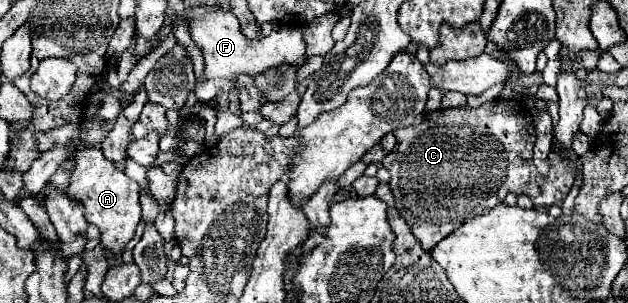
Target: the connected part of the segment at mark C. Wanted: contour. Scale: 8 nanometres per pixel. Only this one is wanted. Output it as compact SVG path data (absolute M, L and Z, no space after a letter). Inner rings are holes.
M496 98L480 108L460 106L436 114L426 112L422 114L422 132L396 132L396 136L400 134L402 144L382 160L382 166L392 176L390 188L396 210L426 252L466 220L502 204L510 192L526 194L534 206L546 208L562 204L574 184L570 168L554 151L547 177L534 168L534 120L522 100Z

